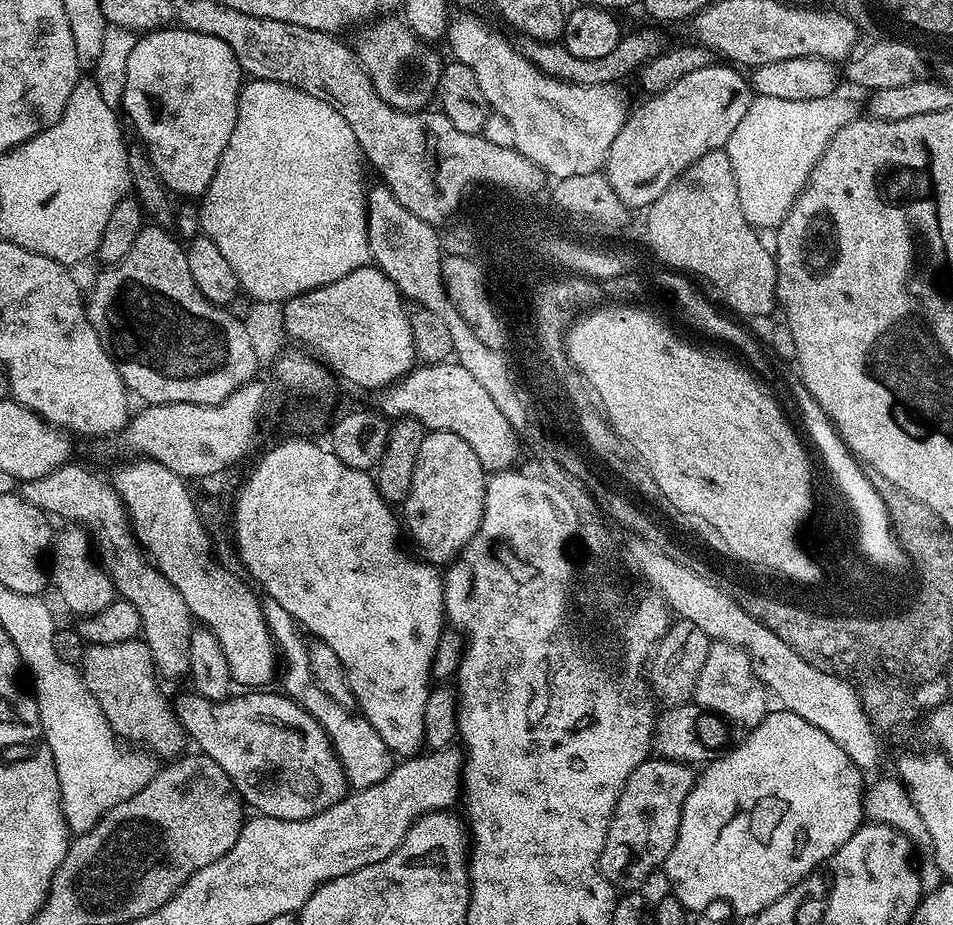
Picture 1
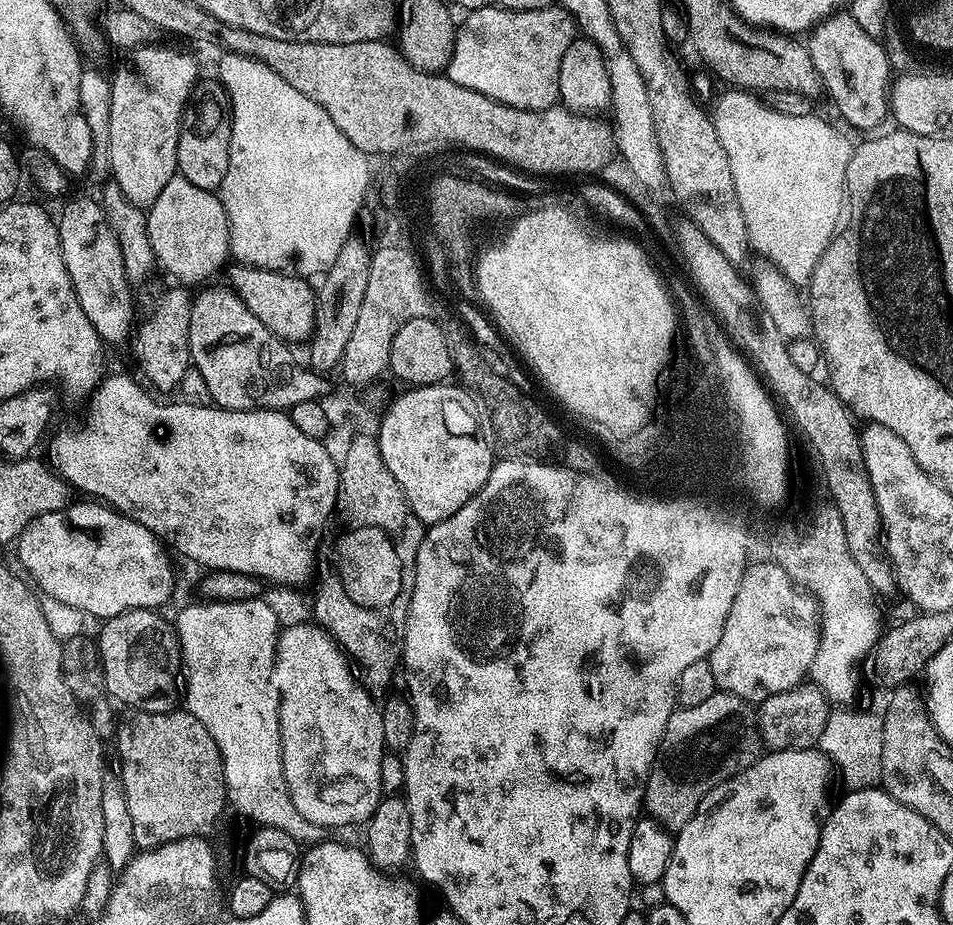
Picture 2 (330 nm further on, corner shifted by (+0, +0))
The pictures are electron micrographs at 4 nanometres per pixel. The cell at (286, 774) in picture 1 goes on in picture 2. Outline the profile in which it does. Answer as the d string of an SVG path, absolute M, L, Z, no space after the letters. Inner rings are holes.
M139 608L138 610L130 610L129 612L123 612L117 616L107 617L103 621L104 624L100 628L100 638L98 637L99 658L100 658L100 670L104 676L104 688L109 697L113 701L118 702L121 700L124 704L136 704L132 706L138 706L139 711L142 712L171 712L177 707L178 701L182 696L182 661L180 659L180 651L178 641L176 639L174 628L171 623L168 624L164 620L160 620L161 613L151 608Z

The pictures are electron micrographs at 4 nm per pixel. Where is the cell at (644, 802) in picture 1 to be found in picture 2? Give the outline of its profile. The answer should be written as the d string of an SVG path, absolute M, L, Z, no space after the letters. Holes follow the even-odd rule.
M718 690L698 706L677 707L670 722L666 722L664 741L660 743L656 763L652 765L652 773L648 776L643 802L647 815L669 830L686 826L686 822L690 822L690 818L698 810L698 802L702 802L706 793L729 780L731 776L737 776L742 769L749 768L755 760L760 759L764 751L758 712L748 701Z

